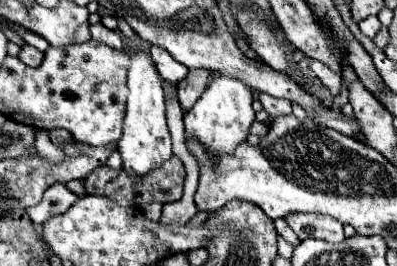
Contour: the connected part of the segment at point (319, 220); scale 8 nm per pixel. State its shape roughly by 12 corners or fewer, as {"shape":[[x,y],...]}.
{"shape":[[330,215],[284,217],[300,241],[342,241],[342,223]]}

